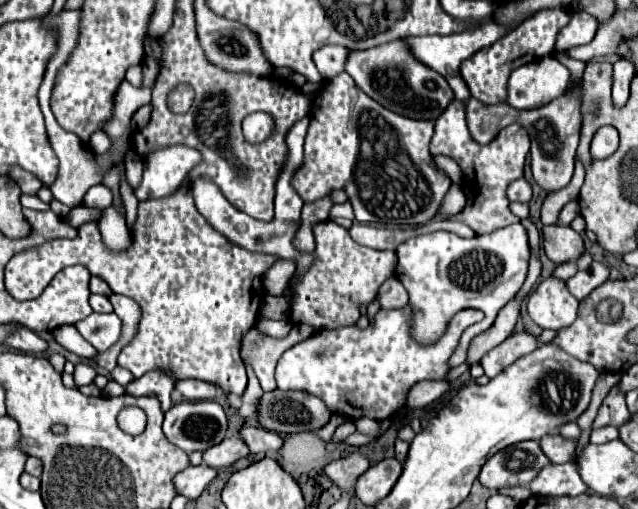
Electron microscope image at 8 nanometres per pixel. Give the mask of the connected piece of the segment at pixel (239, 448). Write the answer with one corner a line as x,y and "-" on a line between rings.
231,436
231,438
225,438
221,444
205,450
203,464
207,464
209,468
225,468
247,454
249,454
249,448
245,448
245,442
239,436

